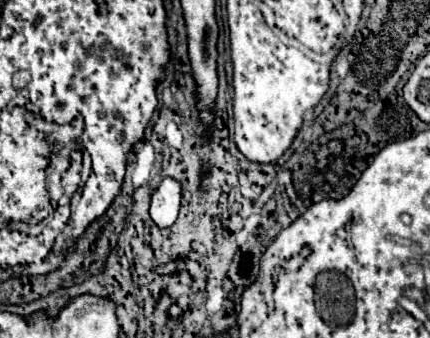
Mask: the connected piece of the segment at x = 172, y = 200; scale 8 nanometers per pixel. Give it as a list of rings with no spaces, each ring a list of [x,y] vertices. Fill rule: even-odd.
[[[165,177],[159,189],[151,195],[149,215],[159,227],[171,227],[177,221],[181,207],[181,181]]]

